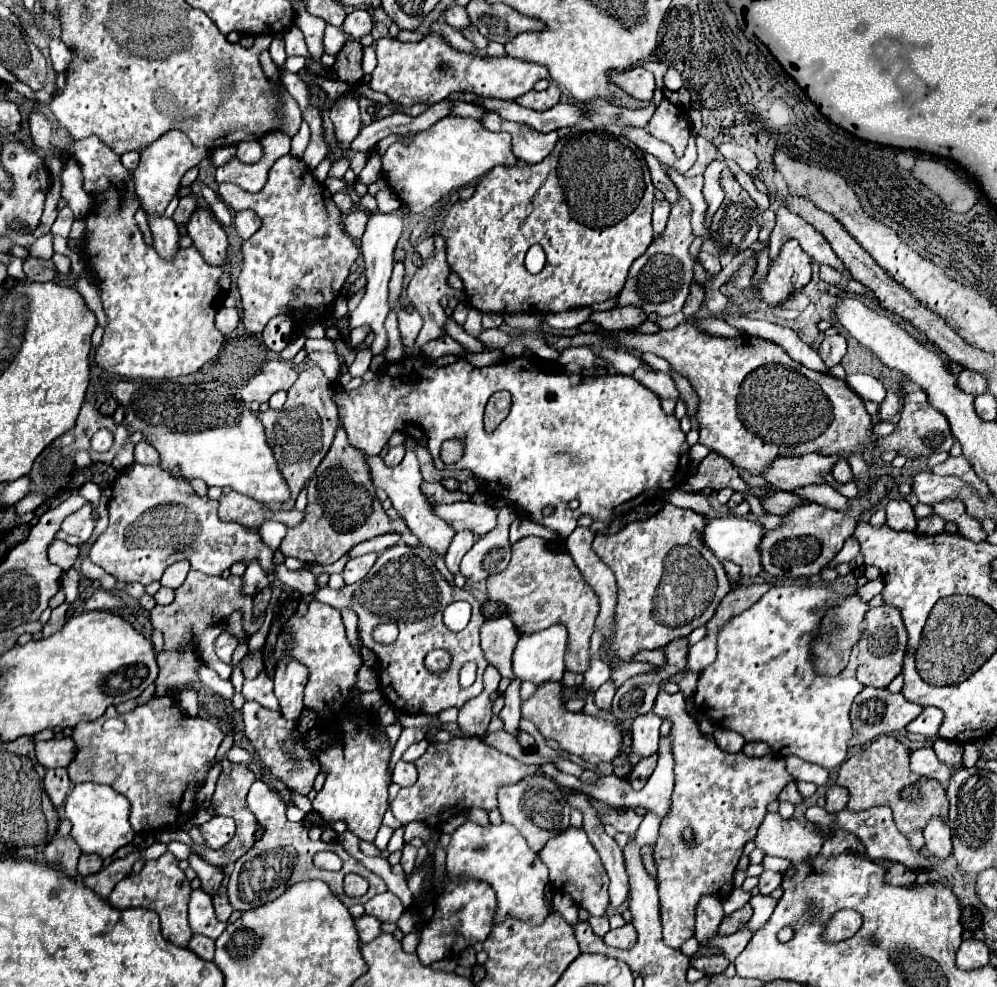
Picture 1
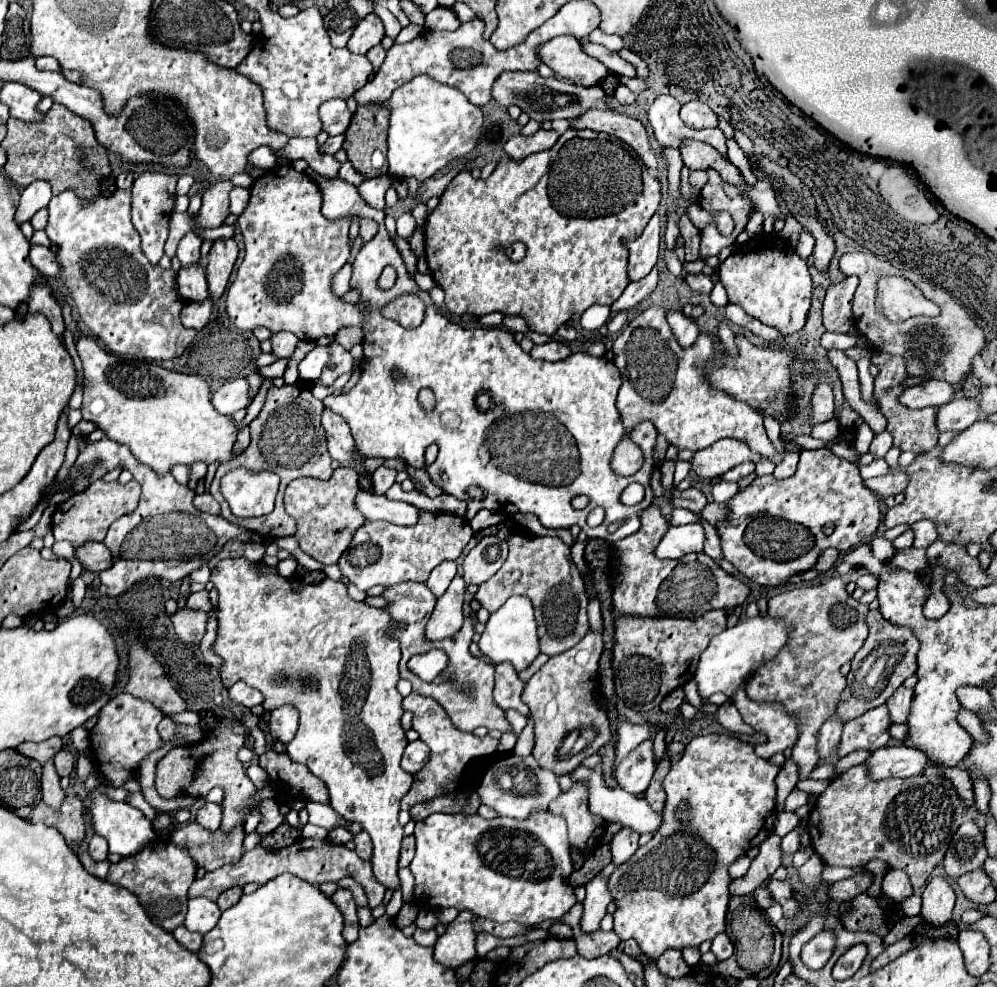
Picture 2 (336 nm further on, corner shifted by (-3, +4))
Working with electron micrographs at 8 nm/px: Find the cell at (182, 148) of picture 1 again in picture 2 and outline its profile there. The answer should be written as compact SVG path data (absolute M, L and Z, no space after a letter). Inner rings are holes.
M144 172L134 180L132 186L132 224L142 238L142 252L150 260L150 264L158 264L164 254L164 242L168 238L168 220L172 216L174 198L176 198L176 180L174 174L164 172Z

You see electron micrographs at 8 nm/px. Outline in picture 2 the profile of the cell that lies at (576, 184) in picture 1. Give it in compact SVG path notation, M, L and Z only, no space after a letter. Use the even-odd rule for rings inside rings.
M568 130L568 134L560 136L558 142L548 150L548 152L538 152L532 154L524 160L504 160L498 164L498 168L494 170L494 174L488 180L476 180L470 176L468 170L462 170L444 190L444 194L440 196L440 204L432 210L432 214L426 218L426 226L424 226L424 244L426 244L426 260L428 260L428 268L430 274L434 278L436 284L442 286L446 300L444 304L448 306L448 310L452 314L474 314L474 316L484 316L490 312L500 312L500 314L508 314L508 316L522 316L528 322L528 328L538 332L538 334L546 334L552 336L562 324L570 322L570 318L574 314L582 314L584 310L588 310L592 304L606 304L610 306L612 300L616 300L622 290L628 286L628 274L626 274L626 266L628 266L628 248L626 244L632 242L634 238L638 238L648 220L654 216L658 204L660 204L660 182L650 176L648 168L644 166L644 162L638 158L638 154L634 154L634 150L630 150L630 146L626 146L622 140L618 138L578 138L574 130ZM514 242L524 242L526 244L526 256L520 262L512 262L502 250L496 250L496 246L510 246Z

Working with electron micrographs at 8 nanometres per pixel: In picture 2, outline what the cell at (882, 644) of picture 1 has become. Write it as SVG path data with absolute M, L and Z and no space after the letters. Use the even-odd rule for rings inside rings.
M870 610L866 614L866 624L870 628L870 634L868 634L864 646L856 652L856 656L852 660L852 670L846 676L846 680L848 680L846 688L840 694L840 702L834 710L836 718L842 724L862 716L870 708L884 704L894 694L894 690L904 684L906 678L916 674L918 640L914 638L914 632L906 630L904 626L894 626L892 622L884 620L880 610Z

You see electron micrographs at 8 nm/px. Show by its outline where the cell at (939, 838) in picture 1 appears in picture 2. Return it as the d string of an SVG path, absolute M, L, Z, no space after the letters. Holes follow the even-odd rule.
M936 874L922 892L922 920L934 928L940 928L952 920L954 890L948 878Z

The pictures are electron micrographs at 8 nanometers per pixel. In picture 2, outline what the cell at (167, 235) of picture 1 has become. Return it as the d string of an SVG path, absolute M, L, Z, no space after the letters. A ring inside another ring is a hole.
M200 264L190 268L180 268L178 272L178 294L188 302L204 302L210 298L206 274Z

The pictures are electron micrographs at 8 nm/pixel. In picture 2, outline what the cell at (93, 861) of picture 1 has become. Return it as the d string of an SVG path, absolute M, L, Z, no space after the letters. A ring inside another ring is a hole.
M92 836L92 840L88 842L88 850L90 856L98 862L98 860L106 860L108 858L108 842L102 836Z

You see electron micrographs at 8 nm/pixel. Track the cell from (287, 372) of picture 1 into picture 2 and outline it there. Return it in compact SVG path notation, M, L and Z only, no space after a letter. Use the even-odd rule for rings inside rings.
M246 380L226 382L220 390L216 390L212 394L212 406L224 416L230 416L236 410L246 408L248 402L250 402L250 398L248 398L248 382Z

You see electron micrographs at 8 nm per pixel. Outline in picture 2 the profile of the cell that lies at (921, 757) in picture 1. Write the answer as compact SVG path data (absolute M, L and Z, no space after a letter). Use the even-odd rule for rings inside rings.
M884 746L874 750L866 760L864 766L872 780L884 780L890 776L908 778L922 774L926 768L926 756L920 750L906 748L906 746Z

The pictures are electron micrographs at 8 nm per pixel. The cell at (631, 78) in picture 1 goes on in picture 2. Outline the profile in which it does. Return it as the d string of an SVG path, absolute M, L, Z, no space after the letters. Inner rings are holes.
M558 36L540 44L538 56L556 76L582 86L594 86L608 76L606 66L588 56L574 36Z

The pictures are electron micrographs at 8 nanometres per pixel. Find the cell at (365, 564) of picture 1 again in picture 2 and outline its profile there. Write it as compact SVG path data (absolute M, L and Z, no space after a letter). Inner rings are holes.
M420 510L420 520L410 526L394 526L390 522L364 522L352 538L348 550L340 556L338 566L344 578L356 584L360 590L370 590L372 586L394 586L400 582L426 582L430 572L444 560L456 560L468 540L472 538L470 522L462 516L446 512L424 512Z

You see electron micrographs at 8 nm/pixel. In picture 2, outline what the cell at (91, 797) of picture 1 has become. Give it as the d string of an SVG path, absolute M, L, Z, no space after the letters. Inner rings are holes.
M94 792L94 800L92 800L92 824L94 824L94 832L98 836L104 836L110 844L110 852L120 854L120 856L134 856L140 850L144 850L154 838L154 828L152 822L136 808L128 806L126 802L114 802L110 798L106 798L104 794Z

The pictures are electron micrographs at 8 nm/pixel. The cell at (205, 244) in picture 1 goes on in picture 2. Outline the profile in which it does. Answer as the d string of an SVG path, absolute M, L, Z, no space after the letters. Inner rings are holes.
M232 238L216 240L212 250L208 252L208 256L206 256L206 260L208 260L206 278L208 278L210 298L214 298L214 302L224 294L236 258L238 258L238 246Z

